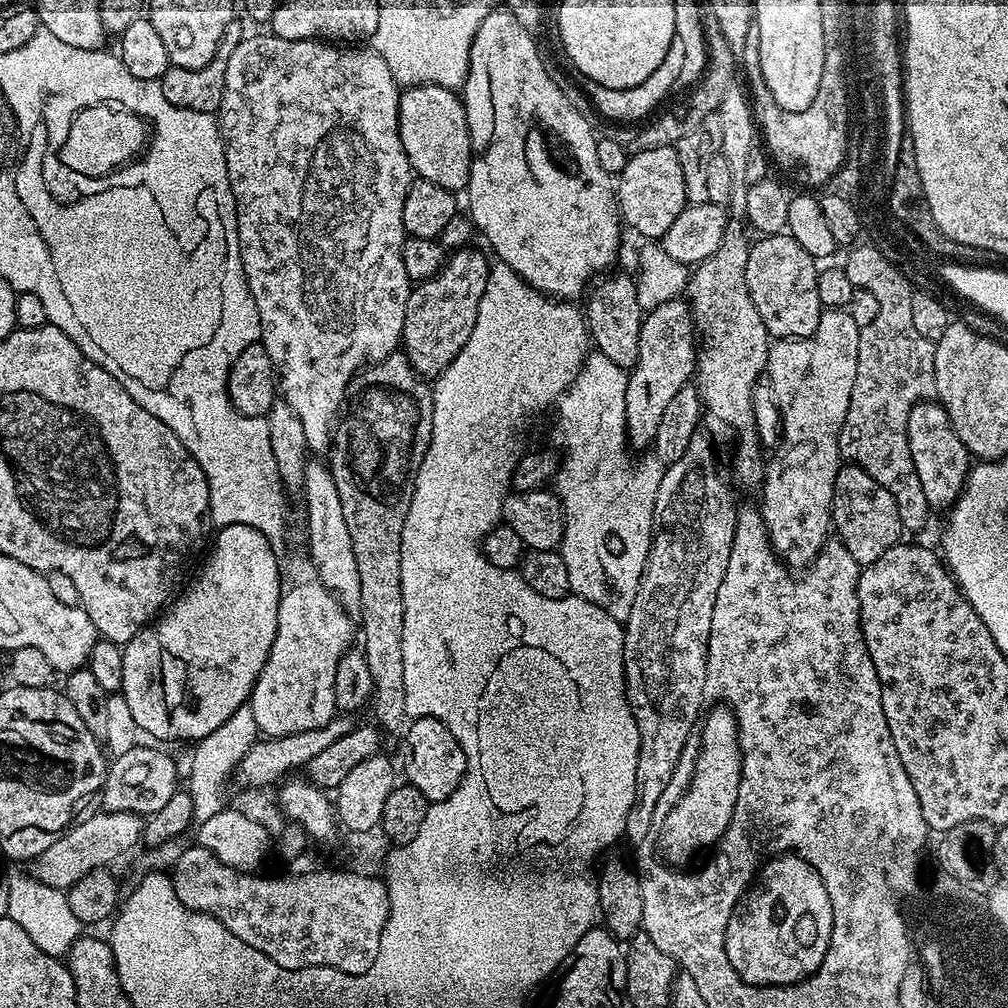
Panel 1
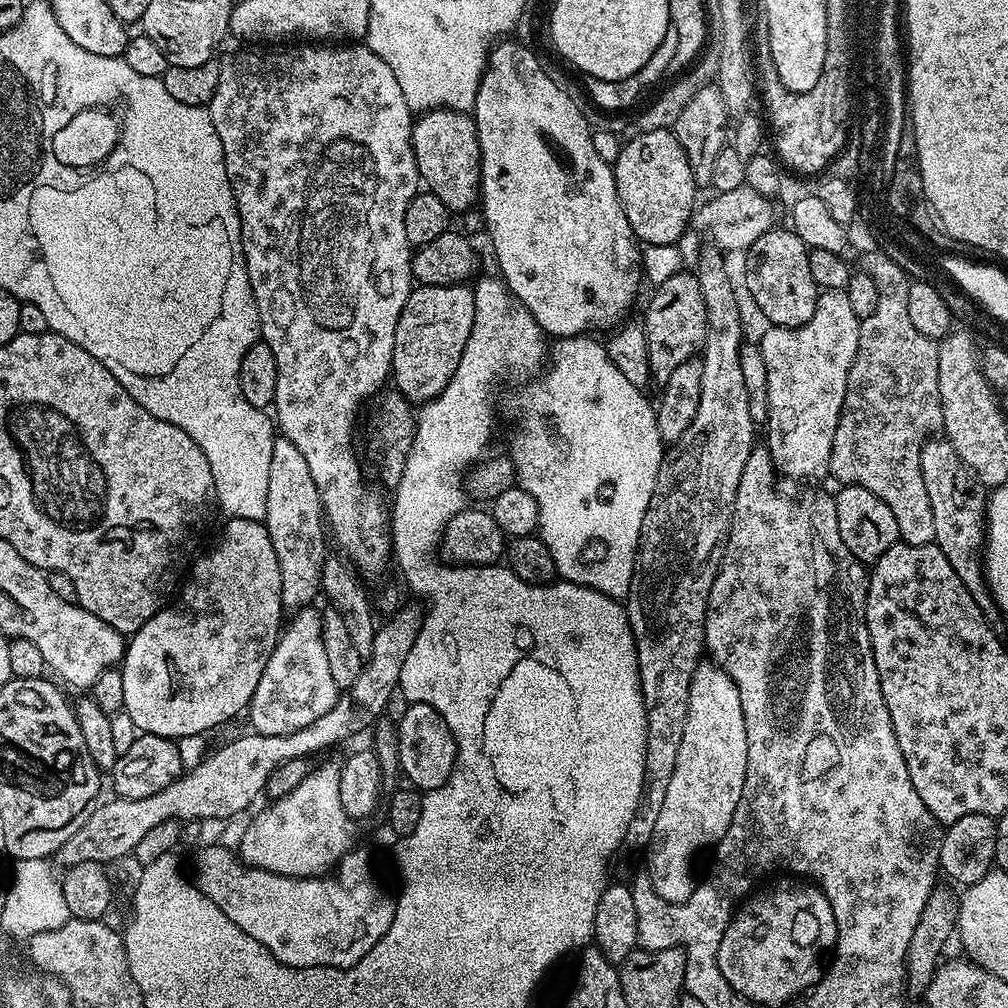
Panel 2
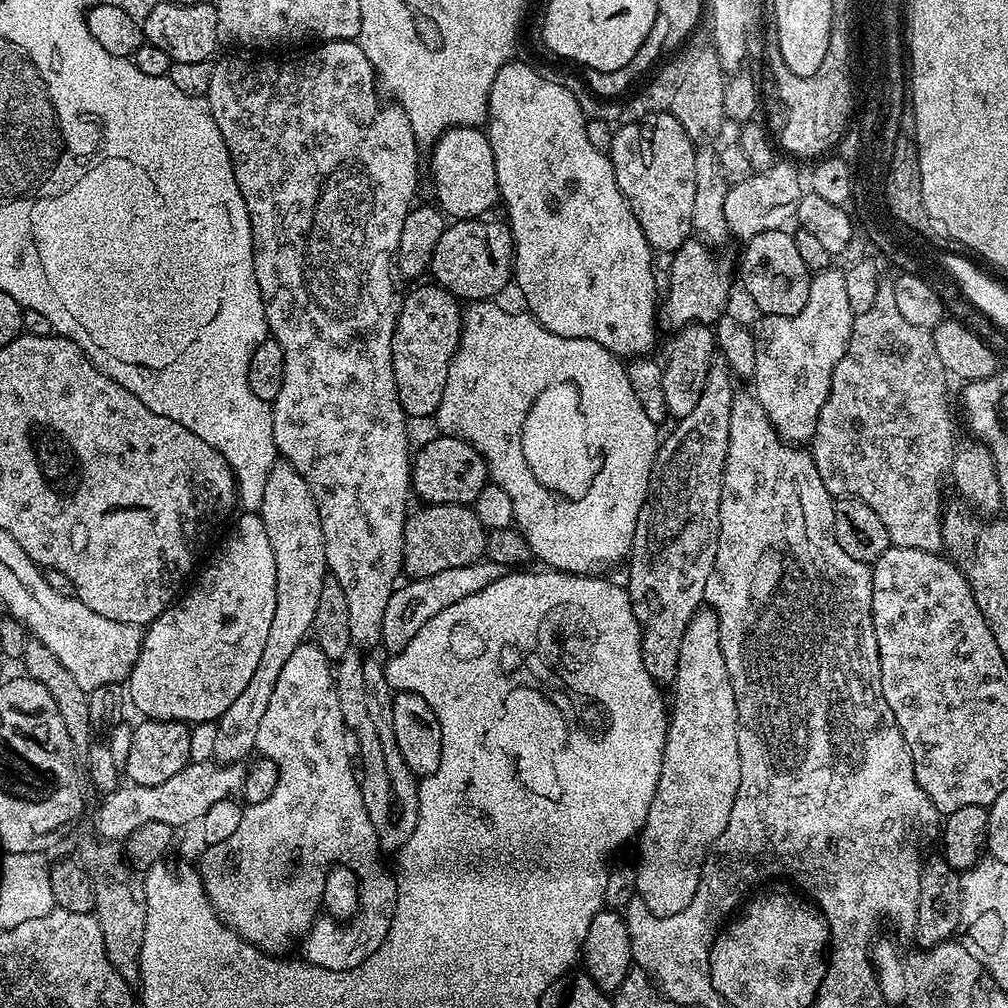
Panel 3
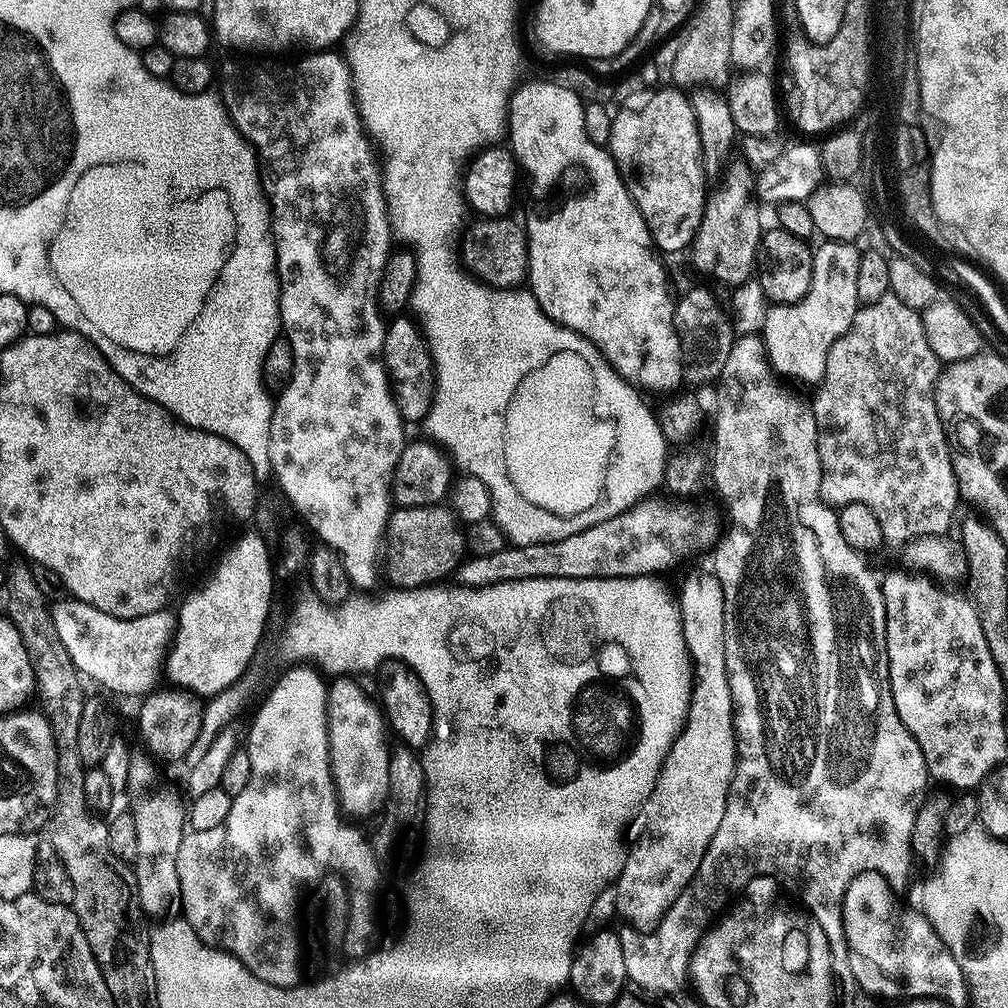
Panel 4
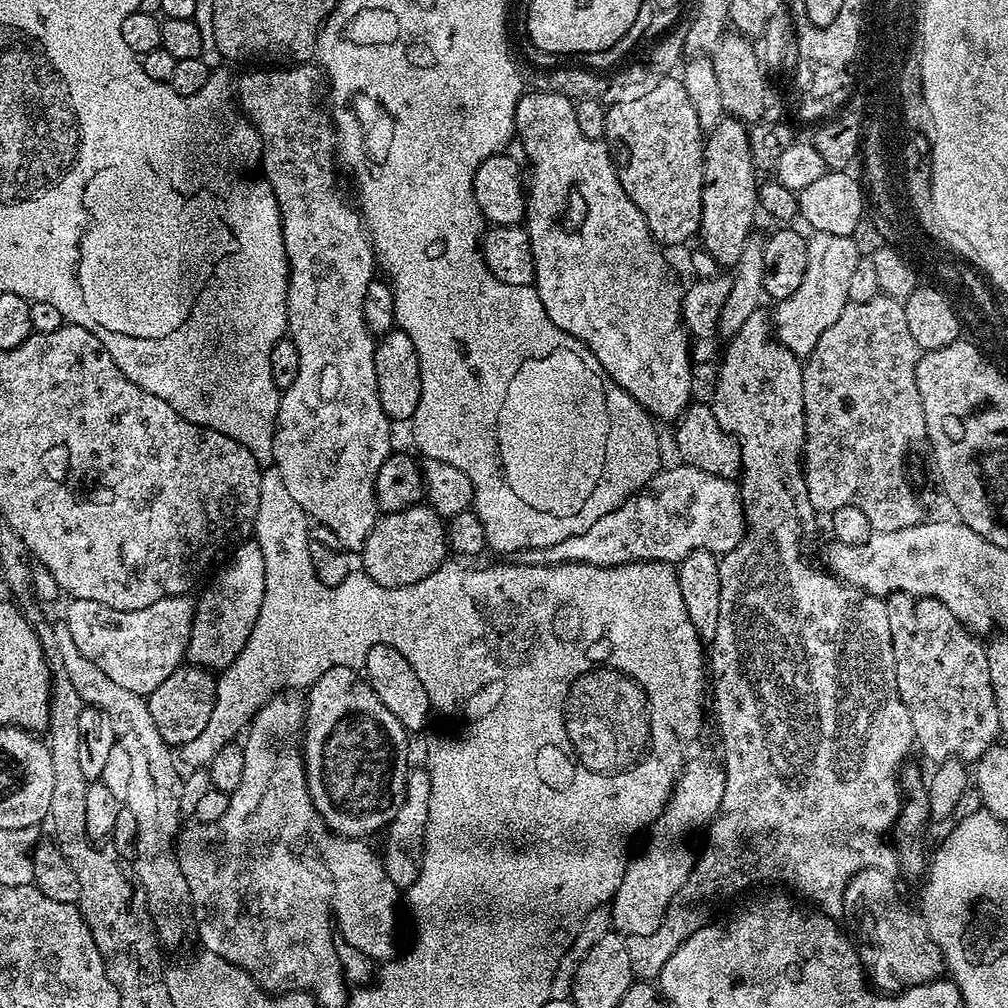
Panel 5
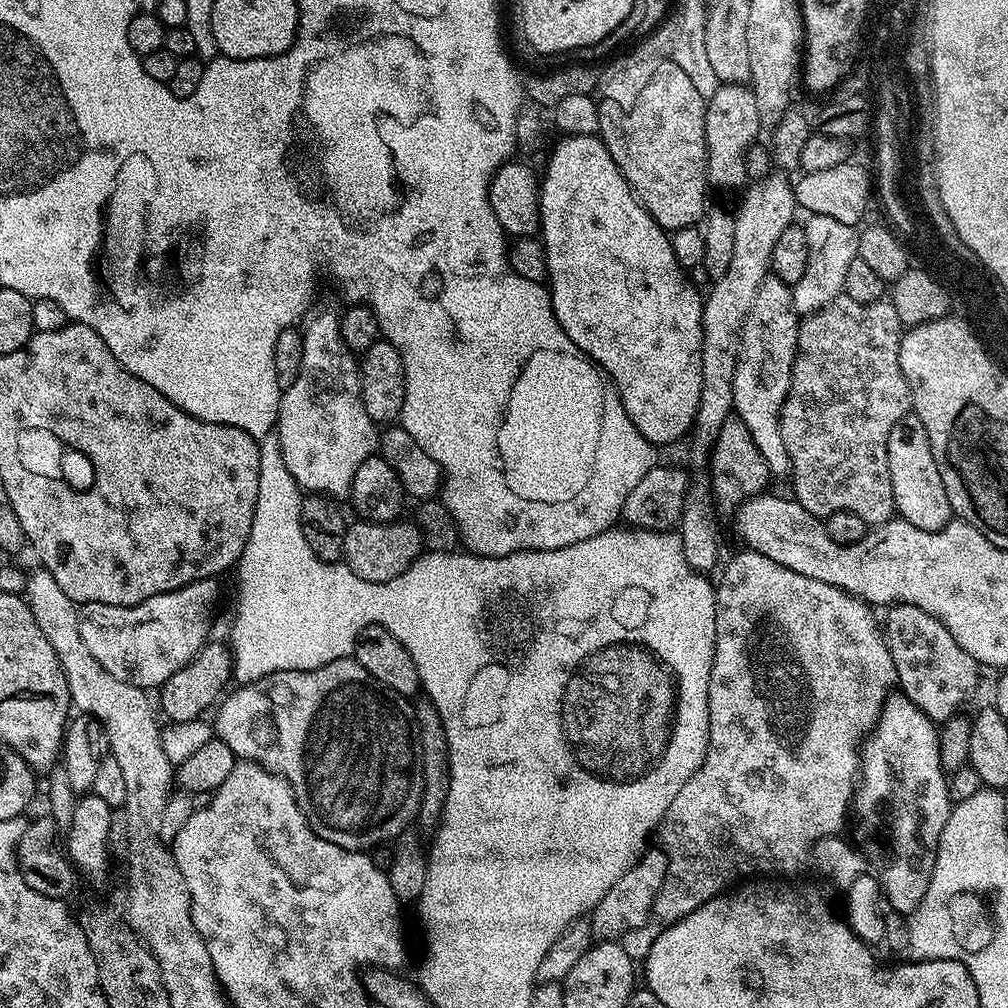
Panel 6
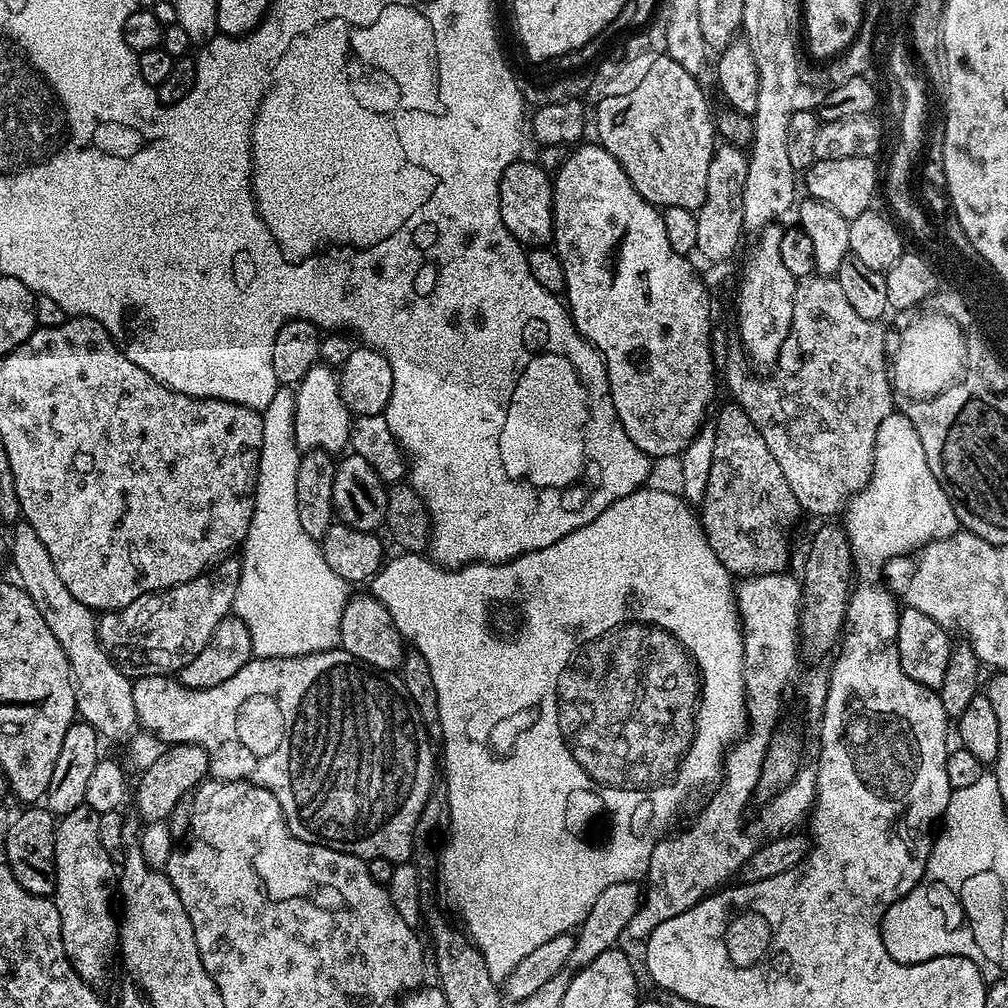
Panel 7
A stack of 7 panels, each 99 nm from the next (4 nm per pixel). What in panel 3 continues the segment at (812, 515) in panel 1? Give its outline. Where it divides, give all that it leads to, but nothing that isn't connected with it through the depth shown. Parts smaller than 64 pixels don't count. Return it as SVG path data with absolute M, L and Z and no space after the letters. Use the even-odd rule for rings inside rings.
M839 267L823 268L810 282L806 306L793 316L761 315L754 325L756 339L754 395L766 410L776 433L793 446L804 446L816 433L822 406L830 394L834 366L846 354L853 314L846 294L846 278Z

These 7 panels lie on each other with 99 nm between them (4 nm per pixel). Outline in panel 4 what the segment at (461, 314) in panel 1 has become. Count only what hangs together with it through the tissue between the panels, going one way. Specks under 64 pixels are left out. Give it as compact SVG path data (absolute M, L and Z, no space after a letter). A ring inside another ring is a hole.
M400 314L393 320L396 321L387 325L388 333L384 339L384 364L392 381L392 394L396 397L396 405L405 422L422 422L428 417L436 393L436 368L432 365L432 351L428 348L421 325L411 315Z

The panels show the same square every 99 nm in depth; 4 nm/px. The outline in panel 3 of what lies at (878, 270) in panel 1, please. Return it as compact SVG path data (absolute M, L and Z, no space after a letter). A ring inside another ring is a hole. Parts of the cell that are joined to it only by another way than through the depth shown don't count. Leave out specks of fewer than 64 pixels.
M881 283L874 306L853 319L850 342L838 366L834 366L830 394L820 411L810 451L828 493L834 498L854 496L866 502L882 518L889 545L894 548L927 552L940 552L944 548L940 521L946 507L944 480L946 484L952 470L952 453L958 443L958 435L952 429L952 412L948 409L948 380L950 373L942 366L938 350L934 350L931 331L906 322L906 317L898 311L892 284Z

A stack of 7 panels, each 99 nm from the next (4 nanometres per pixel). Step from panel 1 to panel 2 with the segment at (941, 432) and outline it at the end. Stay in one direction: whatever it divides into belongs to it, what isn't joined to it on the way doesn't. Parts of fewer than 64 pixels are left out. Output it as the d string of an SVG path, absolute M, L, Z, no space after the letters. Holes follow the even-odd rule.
M930 438L920 451L922 483L926 486L926 498L930 498L930 510L934 514L934 542L946 554L946 562L954 566L954 574L962 578L962 586L970 590L974 602L992 618L997 615L996 601L988 591L984 574L984 549L986 547L986 513L988 496L979 478L958 458L958 450L950 446L946 438Z

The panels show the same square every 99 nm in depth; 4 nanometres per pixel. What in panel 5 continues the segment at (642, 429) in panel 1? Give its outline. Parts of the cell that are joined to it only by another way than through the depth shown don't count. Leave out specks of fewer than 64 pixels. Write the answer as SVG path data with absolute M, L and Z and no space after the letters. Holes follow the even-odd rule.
M724 116L704 141L704 185L698 240L720 266L735 266L753 235L752 223L758 217L758 167L752 159L749 129L745 121Z

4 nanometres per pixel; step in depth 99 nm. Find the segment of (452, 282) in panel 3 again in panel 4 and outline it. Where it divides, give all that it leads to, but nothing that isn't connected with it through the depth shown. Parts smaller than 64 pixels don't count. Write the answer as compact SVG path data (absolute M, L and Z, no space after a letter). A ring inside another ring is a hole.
M507 215L476 218L472 225L469 223L463 229L458 244L458 256L468 275L482 284L489 284L491 288L520 288L528 274L528 234L525 225L521 221L519 224L508 219Z

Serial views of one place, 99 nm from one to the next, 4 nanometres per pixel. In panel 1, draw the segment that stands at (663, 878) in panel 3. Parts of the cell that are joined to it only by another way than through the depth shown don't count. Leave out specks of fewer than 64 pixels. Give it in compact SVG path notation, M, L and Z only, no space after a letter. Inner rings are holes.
M727 706L712 707L716 708L707 709L702 720L702 727L698 732L700 744L698 743L696 769L690 786L670 810L670 814L666 814L663 824L658 828L660 848L665 856L663 859L672 866L678 864L677 860L686 859L688 853L694 848L715 845L730 826L730 818L738 802L742 758L740 757L740 731L736 725L736 715Z

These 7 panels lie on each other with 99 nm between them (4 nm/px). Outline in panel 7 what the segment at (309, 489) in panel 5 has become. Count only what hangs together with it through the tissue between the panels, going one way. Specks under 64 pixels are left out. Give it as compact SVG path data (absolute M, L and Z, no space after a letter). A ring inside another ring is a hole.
M317 363L302 378L295 389L296 409L294 410L294 438L296 445L304 452L343 453L349 447L352 438L354 419L347 406L342 402L340 381L337 373L327 364ZM343 448L345 448L343 450Z

